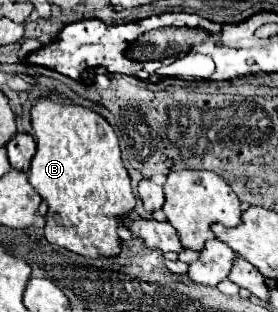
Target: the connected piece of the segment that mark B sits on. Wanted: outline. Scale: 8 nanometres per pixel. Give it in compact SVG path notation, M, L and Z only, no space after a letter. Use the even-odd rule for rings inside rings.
M51 96L35 102L31 124L37 152L27 174L31 186L49 204L45 216L47 242L89 258L119 256L121 238L117 228L133 212L135 196L121 162L117 134L109 122L89 108L63 106L57 102L57 96ZM55 212L61 214L63 226L55 224Z

